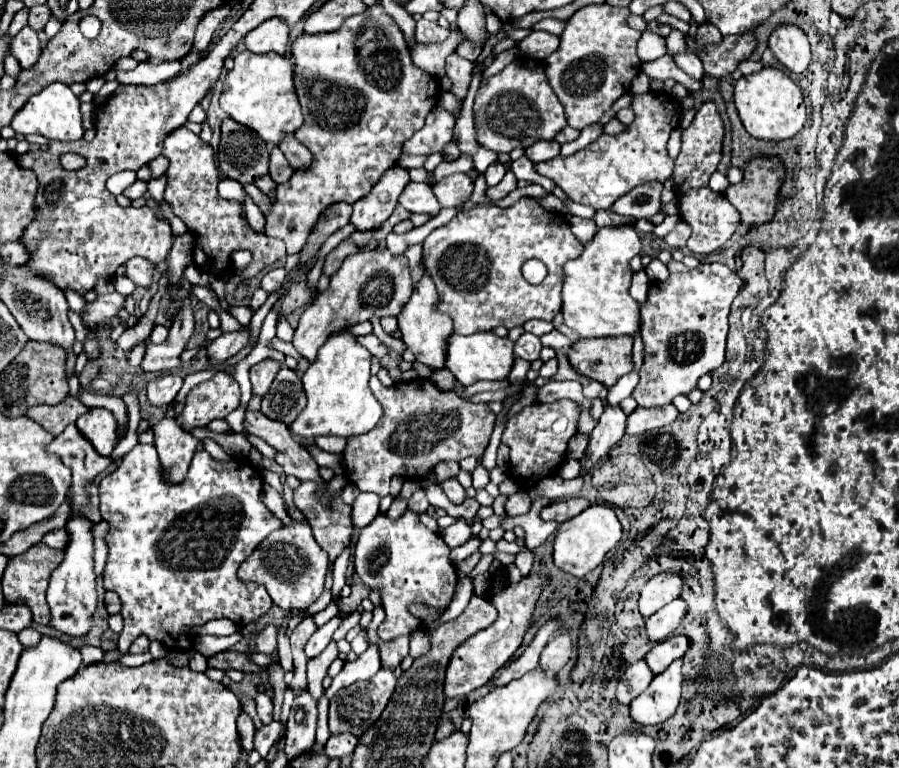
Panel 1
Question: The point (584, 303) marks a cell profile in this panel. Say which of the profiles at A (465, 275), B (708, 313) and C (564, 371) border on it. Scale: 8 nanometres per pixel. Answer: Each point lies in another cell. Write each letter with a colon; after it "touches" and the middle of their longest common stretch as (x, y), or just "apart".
A: touches (562, 276)
B: touches (640, 317)
C: apart

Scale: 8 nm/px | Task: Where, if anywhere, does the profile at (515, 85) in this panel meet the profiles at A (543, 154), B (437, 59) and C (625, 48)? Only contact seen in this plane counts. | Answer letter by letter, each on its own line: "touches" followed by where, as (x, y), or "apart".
A: touches (538, 141)
B: apart
C: touches (555, 93)

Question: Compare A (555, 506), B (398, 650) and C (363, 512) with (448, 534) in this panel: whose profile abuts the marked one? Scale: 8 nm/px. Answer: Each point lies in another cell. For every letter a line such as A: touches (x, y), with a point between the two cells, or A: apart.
A: apart
B: apart
C: apart

